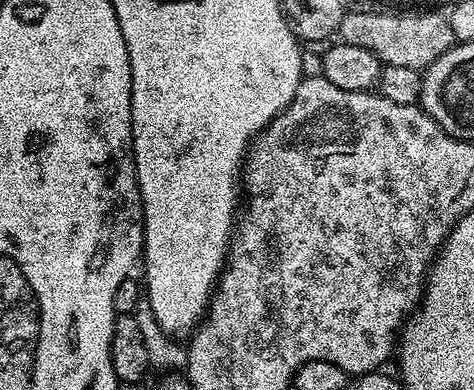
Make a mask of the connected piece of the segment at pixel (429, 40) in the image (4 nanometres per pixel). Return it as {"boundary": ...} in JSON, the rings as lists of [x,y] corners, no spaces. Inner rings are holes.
{"boundary":[[[351,16],[343,24],[347,44],[364,46],[372,50],[383,65],[408,66],[425,70],[436,58],[440,58],[454,45],[450,43],[450,29],[436,16],[407,17],[407,20],[394,16]]]}

